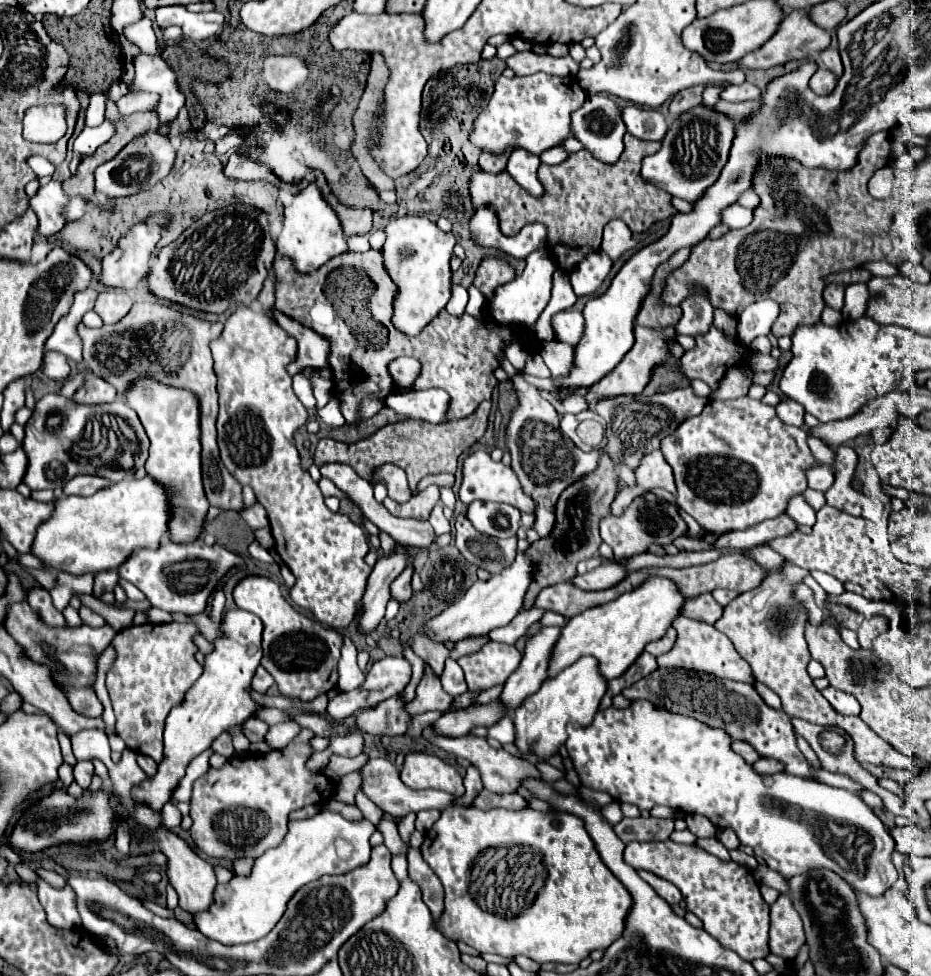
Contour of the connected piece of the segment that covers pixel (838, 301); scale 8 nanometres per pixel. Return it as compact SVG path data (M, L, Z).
M842 283L828 285L826 291L824 291L826 305L834 307L834 309L842 309L842 305L844 305L844 291L846 291L846 285L842 285Z

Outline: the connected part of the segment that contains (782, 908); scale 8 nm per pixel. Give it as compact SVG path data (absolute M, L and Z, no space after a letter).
M780 895L776 903L770 906L770 951L782 957L796 957L800 943L804 941L806 941L806 935L804 935L804 927L798 911L794 909L788 895Z

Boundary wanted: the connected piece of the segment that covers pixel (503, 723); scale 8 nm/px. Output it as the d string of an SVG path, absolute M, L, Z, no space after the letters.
M506 715L498 723L495 723L488 728L488 735L486 739L494 738L502 745L506 743L514 743L516 735L514 735L514 721L512 715Z

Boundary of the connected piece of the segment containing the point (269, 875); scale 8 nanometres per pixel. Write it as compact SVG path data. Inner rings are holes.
M320 811L318 815L304 821L290 821L284 841L276 849L268 849L260 859L256 859L252 875L234 875L230 883L216 887L216 899L210 911L194 915L198 931L224 945L252 943L266 937L286 911L290 897L300 887L320 879L322 875L348 873L354 867L366 863L366 859L370 859L370 835L374 831L376 827L366 817L350 821L332 811ZM336 837L352 841L354 855L348 861L342 861L336 855Z

